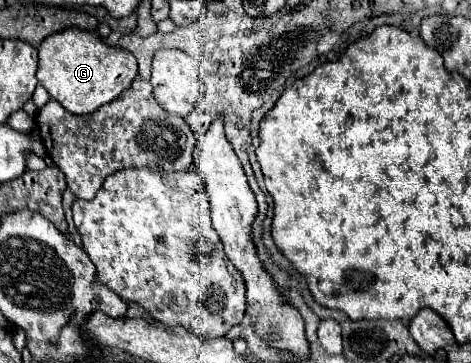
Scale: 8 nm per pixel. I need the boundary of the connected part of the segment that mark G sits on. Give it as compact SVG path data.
M76 27L64 29L46 37L38 45L38 81L48 91L50 99L58 101L66 111L74 115L94 113L104 103L116 99L130 87L138 73L136 57L118 47L106 45L96 33Z

